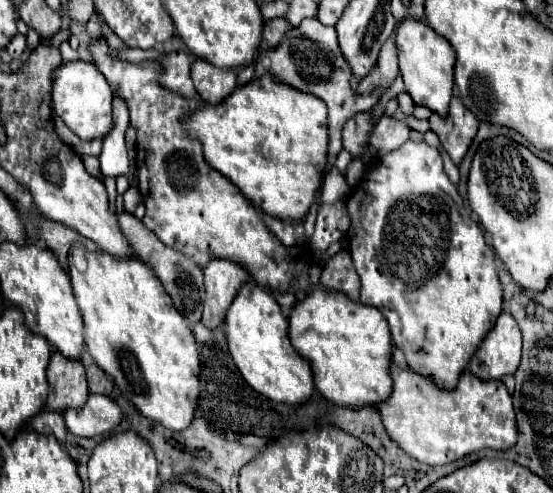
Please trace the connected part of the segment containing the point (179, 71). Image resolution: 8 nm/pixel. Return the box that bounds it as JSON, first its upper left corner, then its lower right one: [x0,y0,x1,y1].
[159,51,197,97]

